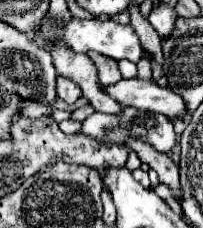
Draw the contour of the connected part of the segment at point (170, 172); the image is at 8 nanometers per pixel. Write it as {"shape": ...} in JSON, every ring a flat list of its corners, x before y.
{"shape":[[130,139,128,141,128,147,138,153,138,157,142,159,142,163,148,163,158,173,160,183,164,183,166,187,172,189,174,199,176,201,182,201,182,187,180,187,180,171,178,171,178,165,166,153,154,151,154,147,148,147,140,139]]}

